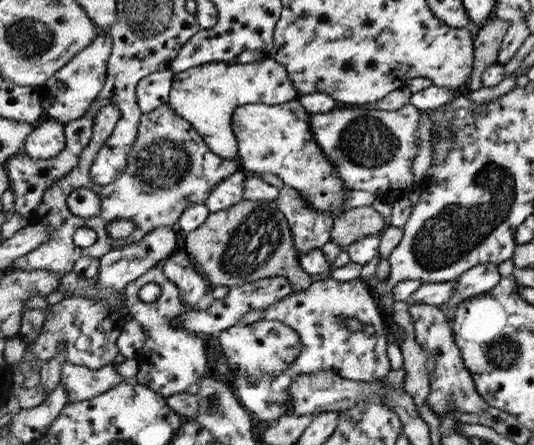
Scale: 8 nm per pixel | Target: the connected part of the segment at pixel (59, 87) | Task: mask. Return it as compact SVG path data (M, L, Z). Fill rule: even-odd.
M99 36L62 71L57 72L44 86L38 87L48 119L68 124L70 121L80 120L87 115L108 82L109 62L113 52L113 38Z

